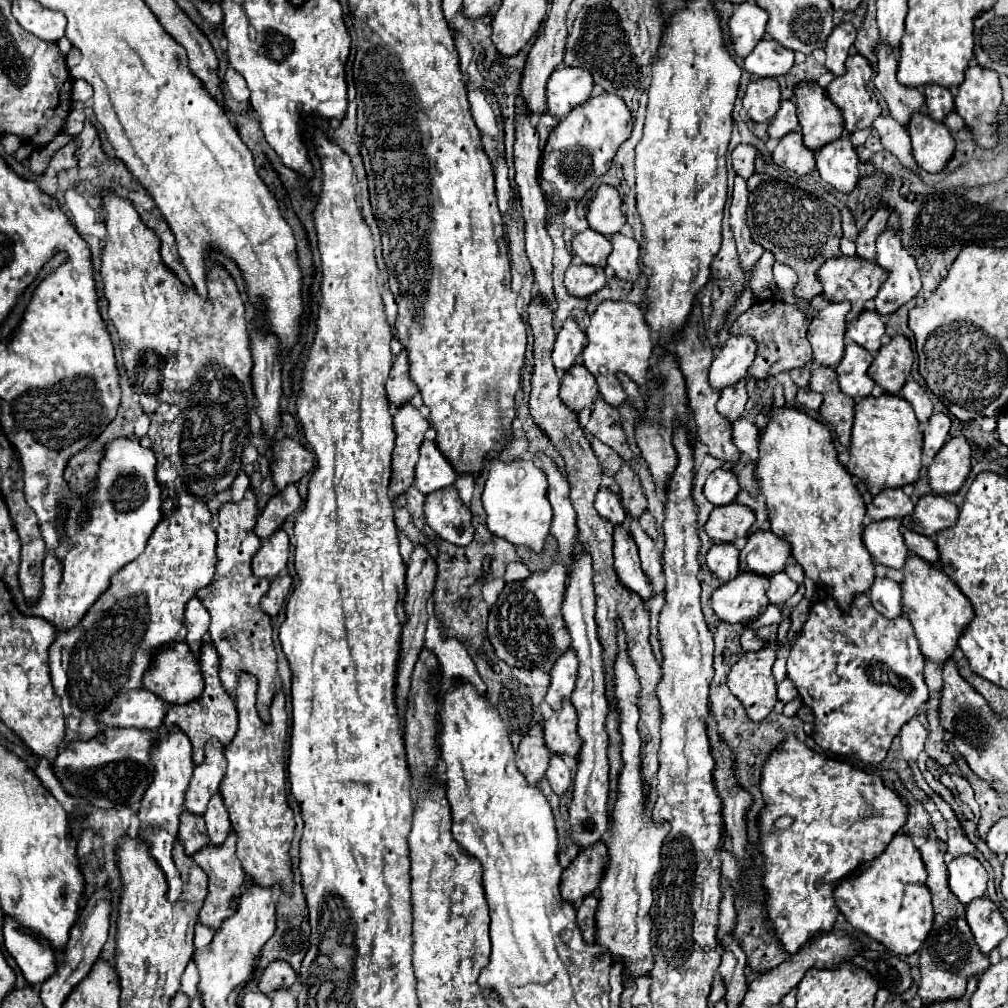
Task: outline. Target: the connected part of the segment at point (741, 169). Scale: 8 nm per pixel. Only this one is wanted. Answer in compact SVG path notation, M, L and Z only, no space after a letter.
M739 144L733 148L731 152L731 166L733 170L743 176L743 178L749 178L753 172L755 172L755 146L749 146L749 144Z

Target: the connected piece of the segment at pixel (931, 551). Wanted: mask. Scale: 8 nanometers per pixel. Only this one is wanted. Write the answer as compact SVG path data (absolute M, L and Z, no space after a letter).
M907 530L903 534L903 538L905 538L905 544L907 544L911 554L919 556L921 560L925 560L929 564L939 564L941 556L939 556L939 550L937 550L937 544L935 544L933 538L921 536L921 534L913 534L911 530Z

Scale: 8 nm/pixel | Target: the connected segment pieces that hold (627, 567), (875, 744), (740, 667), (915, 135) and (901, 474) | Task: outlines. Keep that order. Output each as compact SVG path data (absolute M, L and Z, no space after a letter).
M615 526L615 570L621 582L625 582L625 586L639 594L643 600L653 596L651 580L645 576L639 562L637 544L625 526Z
M857 594L849 612L841 612L833 598L815 602L809 610L809 618L803 624L801 636L791 648L787 658L787 676L795 684L803 702L813 710L813 734L811 738L823 750L839 756L861 760L863 764L879 764L887 756L891 740L899 734L899 728L917 716L919 708L927 702L929 690L923 680L925 658L921 658L913 626L905 614L889 620L883 618L873 606L867 594Z
M763 648L759 652L743 654L743 658L729 672L727 684L729 684L731 692L743 702L743 706L753 722L761 722L763 718L767 718L777 702L777 684L775 684L773 672L771 672L773 662L775 662L775 652L771 648Z
M915 112L907 124L907 130L917 166L925 172L941 172L955 150L955 140L949 128L923 112Z
M891 394L859 400L855 404L855 424L849 450L851 456L845 468L863 480L873 494L879 494L885 488L915 484L923 468L923 432L919 430L917 418L913 418L913 410L909 410L909 402Z

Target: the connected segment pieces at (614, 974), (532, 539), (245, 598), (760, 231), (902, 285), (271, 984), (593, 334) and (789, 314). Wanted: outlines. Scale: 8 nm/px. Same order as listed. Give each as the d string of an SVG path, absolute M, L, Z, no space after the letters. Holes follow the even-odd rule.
M615 961L609 973L610 988L612 988L610 991L611 1004L620 1003L620 996L623 992L622 970L623 963L621 961Z
M531 458L517 462L491 460L489 478L483 490L483 506L487 512L489 530L515 546L527 546L533 552L541 552L553 520L547 488L547 476L535 466Z
M251 490L245 492L241 502L229 502L221 506L217 520L217 572L213 582L197 592L197 598L211 614L209 638L219 654L219 674L225 690L235 696L237 680L241 672L249 672L257 678L257 710L263 722L271 722L269 706L275 696L275 678L277 678L277 656L273 646L273 628L271 618L259 608L261 596L269 590L269 580L255 578L251 572L251 560L257 554L261 540L253 532L257 522L257 500Z
M753 174L749 180L749 208L747 208L747 222L753 234L753 240L759 242L765 250L773 252L777 262L785 262L787 266L791 266L797 276L799 276L799 284L795 286L795 296L803 298L803 300L813 300L815 296L819 296L823 292L821 282L817 280L817 270L821 268L821 264L829 258L839 258L841 250L839 250L839 242L843 238L841 232L841 214L837 210L837 206L805 192L799 190L787 182L775 180L767 174Z
M889 228L877 238L877 264L889 272L889 278L875 298L875 310L881 316L891 316L919 294L919 270L913 256L903 250L899 234Z
M271 962L259 980L259 990L267 996L273 996L279 988L291 988L297 982L297 972L287 962Z
M601 302L595 314L591 316L591 324L585 330L589 344L581 352L583 364L589 368L589 372L595 376L599 384L599 392L603 400L615 408L619 408L623 402L627 402L627 392L623 390L621 382L617 380L617 374L627 374L637 386L645 386L649 380L649 364L653 356L653 340L651 340L651 328L645 322L643 312L637 304L631 302ZM607 368L607 374L601 374L599 370Z
M763 300L755 302L747 312L739 314L735 322L729 328L731 336L751 336L757 344L755 360L749 366L749 376L763 380L767 376L801 368L807 362L811 362L811 344L807 340L807 326L815 314L813 306L799 306L799 304L787 304L781 300Z

